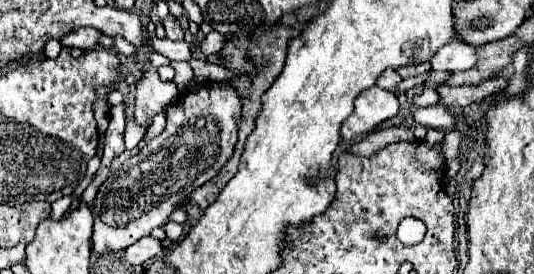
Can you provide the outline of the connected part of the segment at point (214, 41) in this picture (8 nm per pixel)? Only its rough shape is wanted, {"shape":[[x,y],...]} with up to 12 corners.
{"shape":[[218,31],[210,33],[200,41],[204,55],[220,51],[226,41]]}

